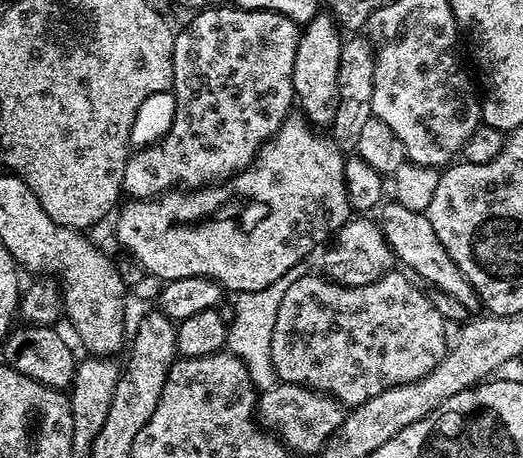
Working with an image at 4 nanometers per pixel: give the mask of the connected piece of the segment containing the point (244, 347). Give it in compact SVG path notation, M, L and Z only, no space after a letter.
M303 264L294 266L288 274L281 276L281 280L269 284L269 288L261 288L257 292L245 292L234 299L235 315L230 315L229 318L226 349L233 357L239 358L241 364L245 364L249 380L253 380L259 394L269 392L269 388L280 383L271 359L273 324L277 324L277 308L281 308L281 299L284 298L285 292L289 292L289 284L293 284L299 278L308 277L309 270L305 267Z

